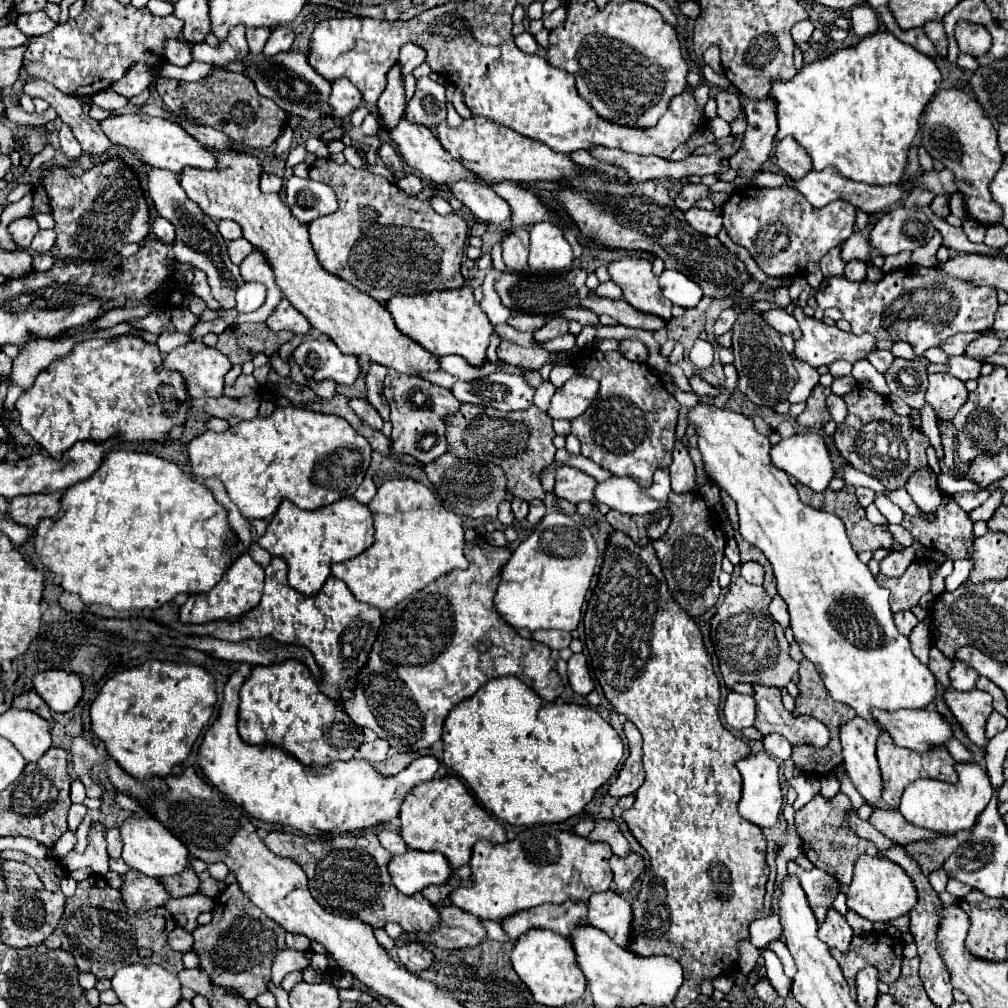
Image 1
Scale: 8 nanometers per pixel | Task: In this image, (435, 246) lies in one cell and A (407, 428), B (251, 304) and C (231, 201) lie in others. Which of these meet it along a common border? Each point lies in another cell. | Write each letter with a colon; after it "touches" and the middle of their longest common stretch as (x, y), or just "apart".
A: apart
B: apart
C: touches (336, 275)

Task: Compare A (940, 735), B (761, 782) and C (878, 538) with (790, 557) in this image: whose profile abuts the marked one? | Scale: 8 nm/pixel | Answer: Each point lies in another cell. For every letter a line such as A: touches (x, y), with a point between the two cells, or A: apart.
A: touches (895, 711)
B: apart
C: touches (842, 520)

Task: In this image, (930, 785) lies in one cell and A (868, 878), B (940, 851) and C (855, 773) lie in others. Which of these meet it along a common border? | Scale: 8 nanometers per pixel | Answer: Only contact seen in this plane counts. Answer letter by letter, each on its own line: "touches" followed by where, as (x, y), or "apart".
A: apart
B: touches (958, 831)
C: apart

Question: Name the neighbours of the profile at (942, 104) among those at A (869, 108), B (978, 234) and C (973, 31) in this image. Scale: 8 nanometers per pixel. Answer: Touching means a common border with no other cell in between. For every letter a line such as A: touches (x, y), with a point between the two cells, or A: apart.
A: touches (924, 113)
B: touches (976, 222)
C: apart

